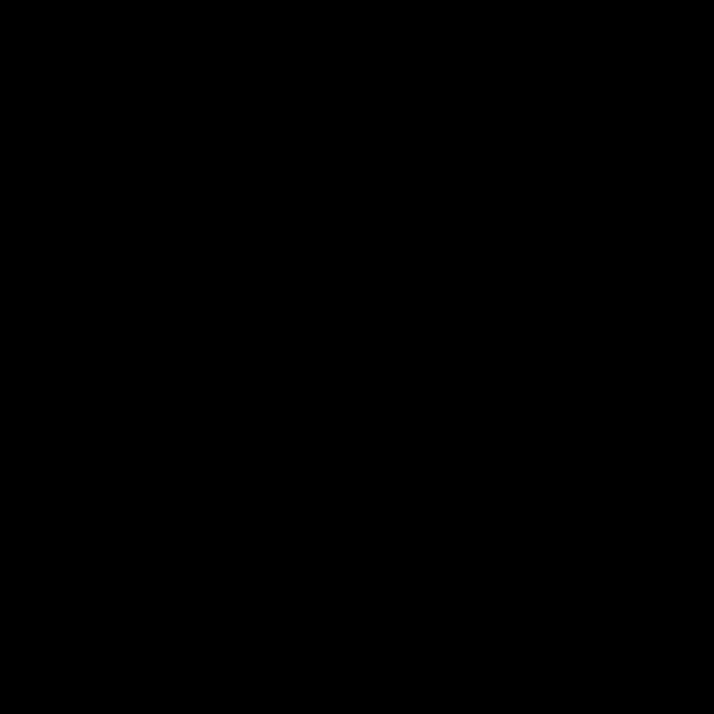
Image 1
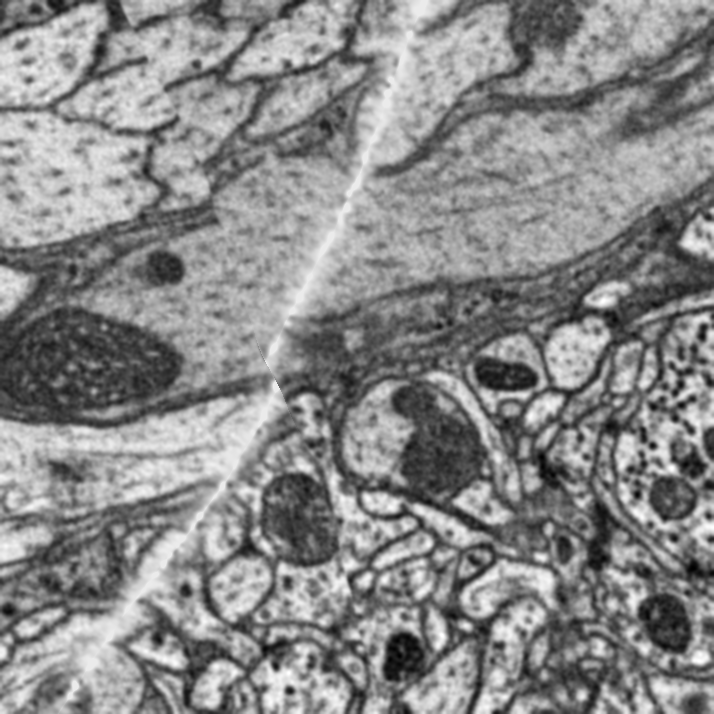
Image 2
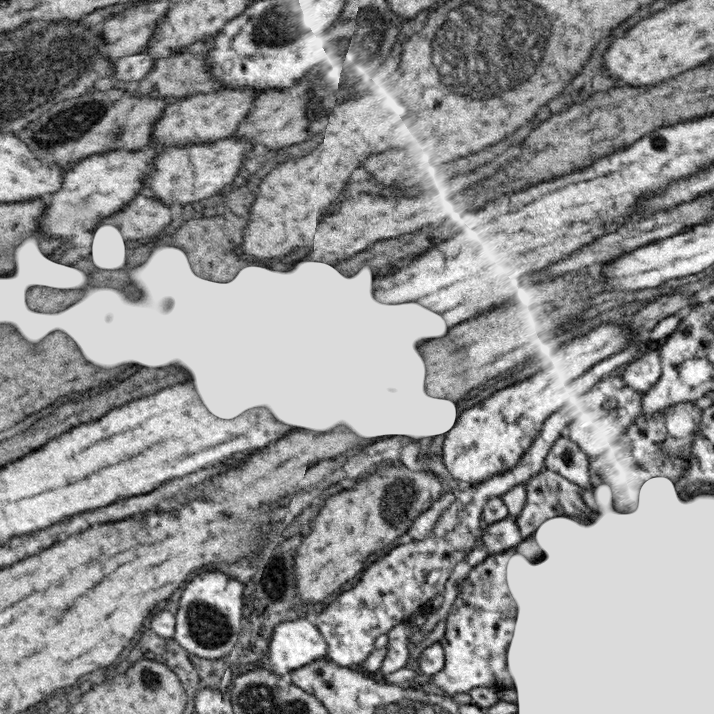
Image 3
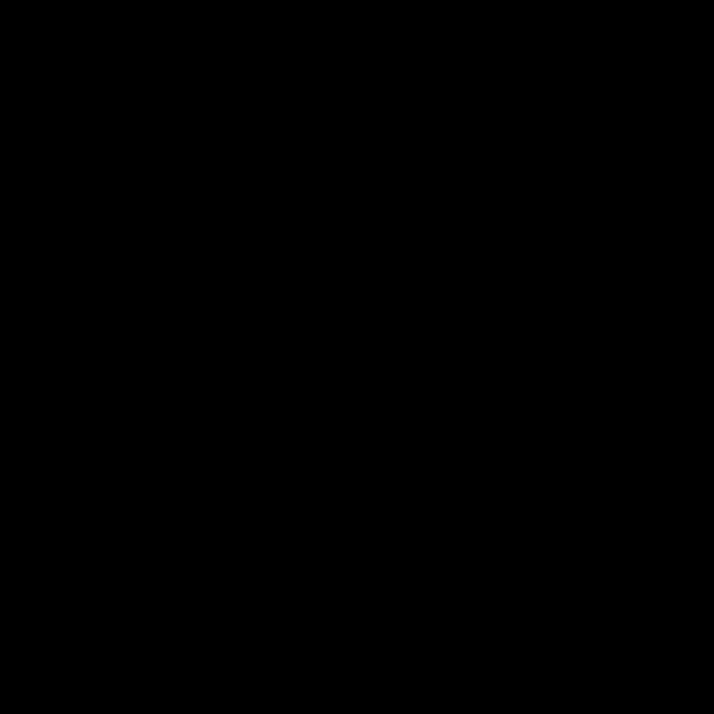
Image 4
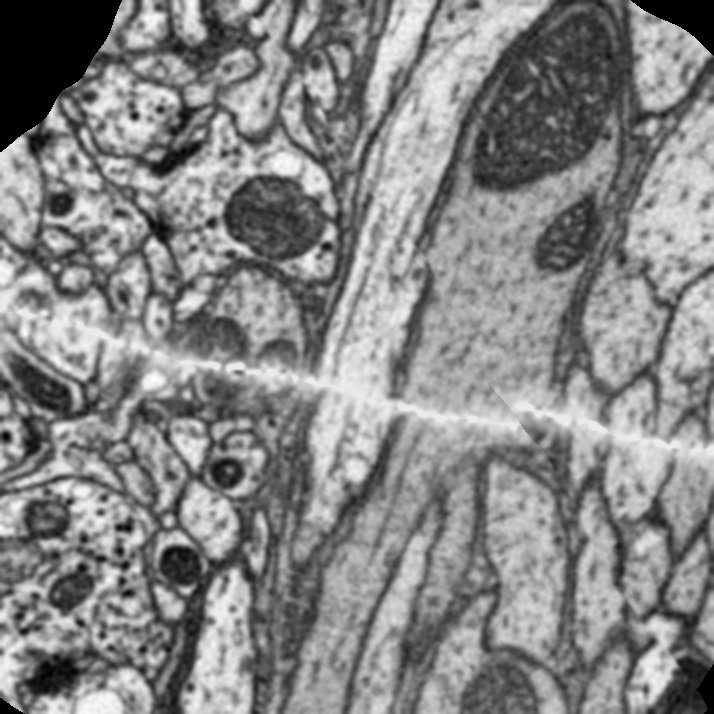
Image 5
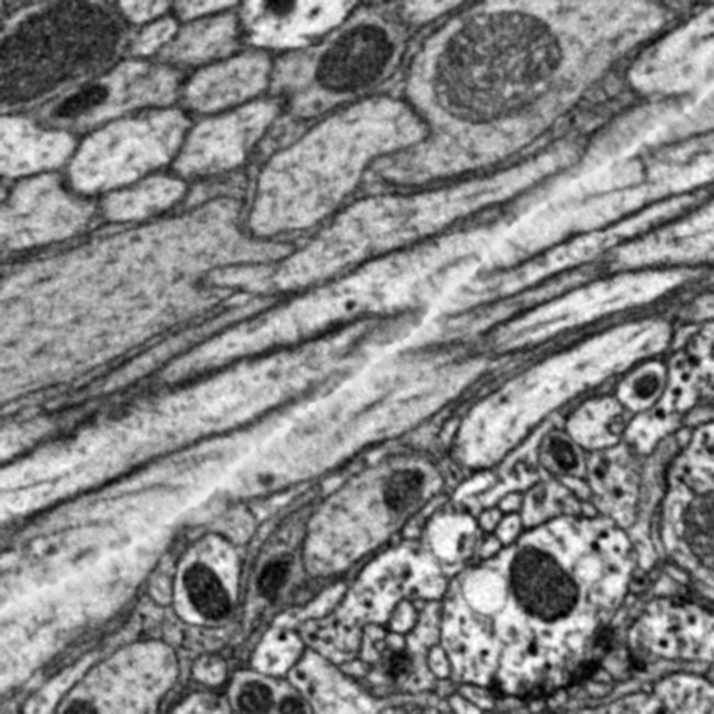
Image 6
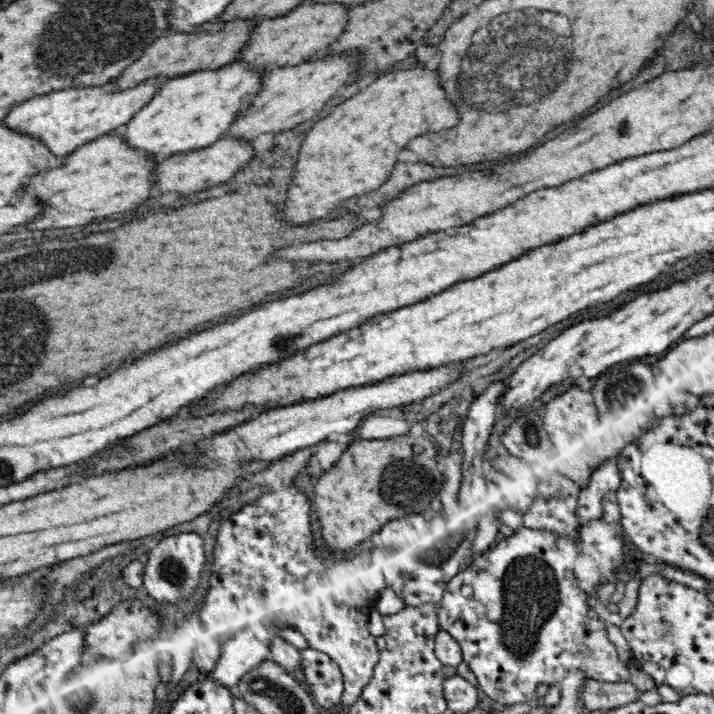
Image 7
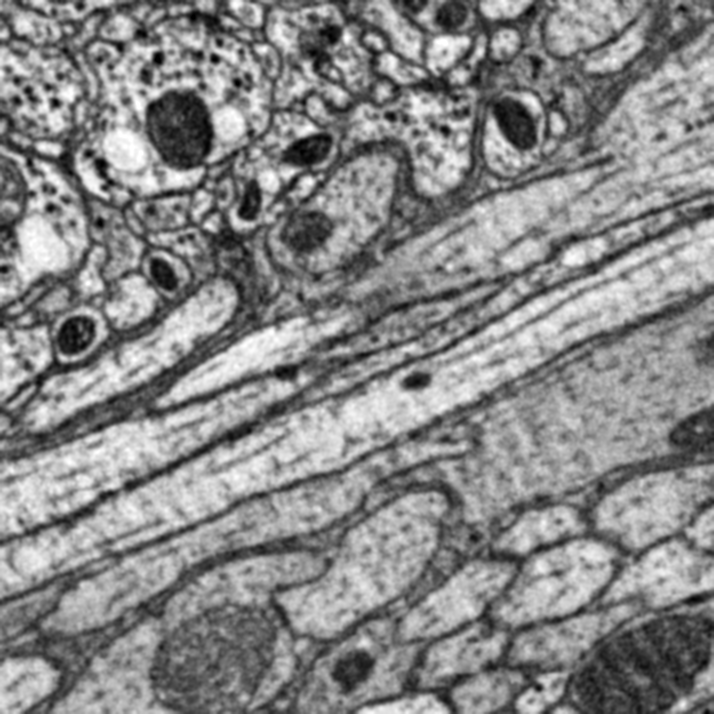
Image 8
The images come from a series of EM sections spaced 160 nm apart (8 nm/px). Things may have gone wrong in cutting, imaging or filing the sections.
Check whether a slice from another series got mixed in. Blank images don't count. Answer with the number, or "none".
none

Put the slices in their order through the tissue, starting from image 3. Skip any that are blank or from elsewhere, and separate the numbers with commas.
3, 6, 8, 7, 5, 2

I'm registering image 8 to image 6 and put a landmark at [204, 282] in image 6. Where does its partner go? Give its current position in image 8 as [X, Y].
[507, 430]

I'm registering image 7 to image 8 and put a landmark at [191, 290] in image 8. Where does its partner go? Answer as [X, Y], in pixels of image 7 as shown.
[512, 434]

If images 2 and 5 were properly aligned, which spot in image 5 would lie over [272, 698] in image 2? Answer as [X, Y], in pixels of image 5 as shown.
[153, 87]

